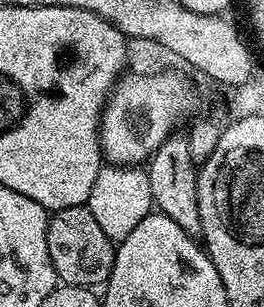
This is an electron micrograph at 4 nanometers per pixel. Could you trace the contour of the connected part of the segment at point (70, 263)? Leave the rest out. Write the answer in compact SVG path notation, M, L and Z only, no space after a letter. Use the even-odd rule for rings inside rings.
M88 205L52 211L47 228L47 252L58 279L64 285L90 288L100 287L109 281L117 255L113 239L103 232L103 228L99 228Z

